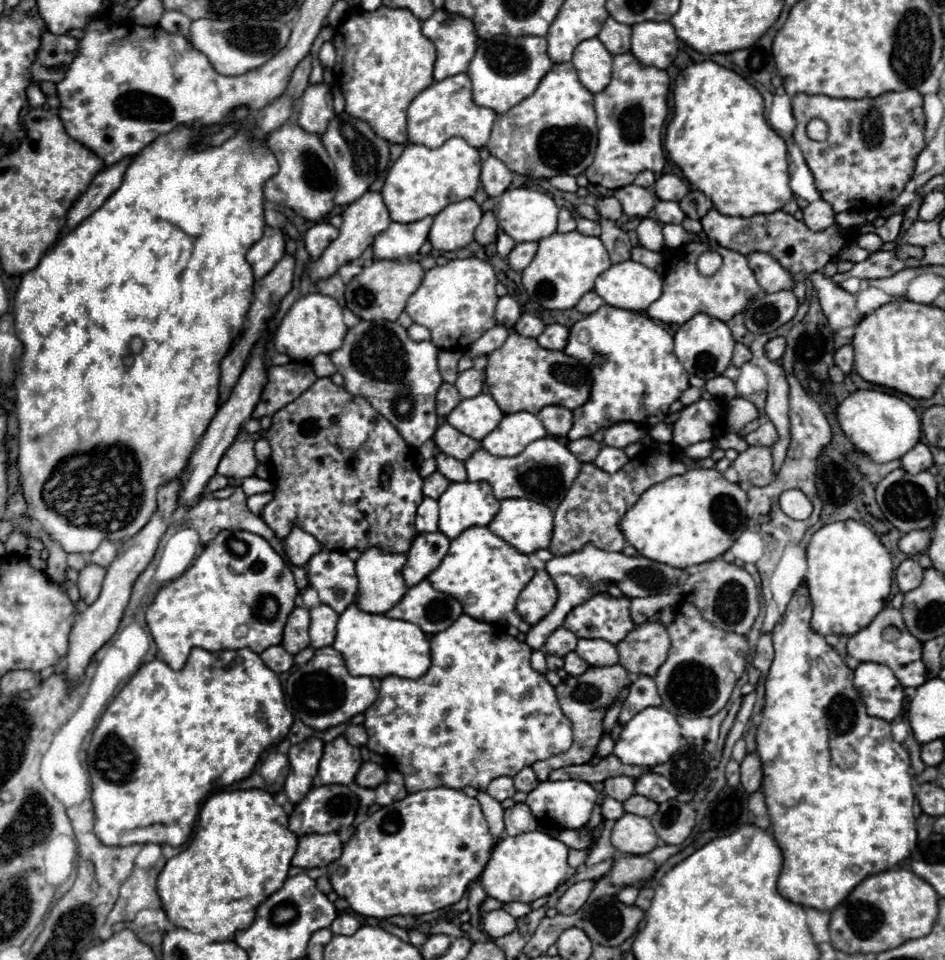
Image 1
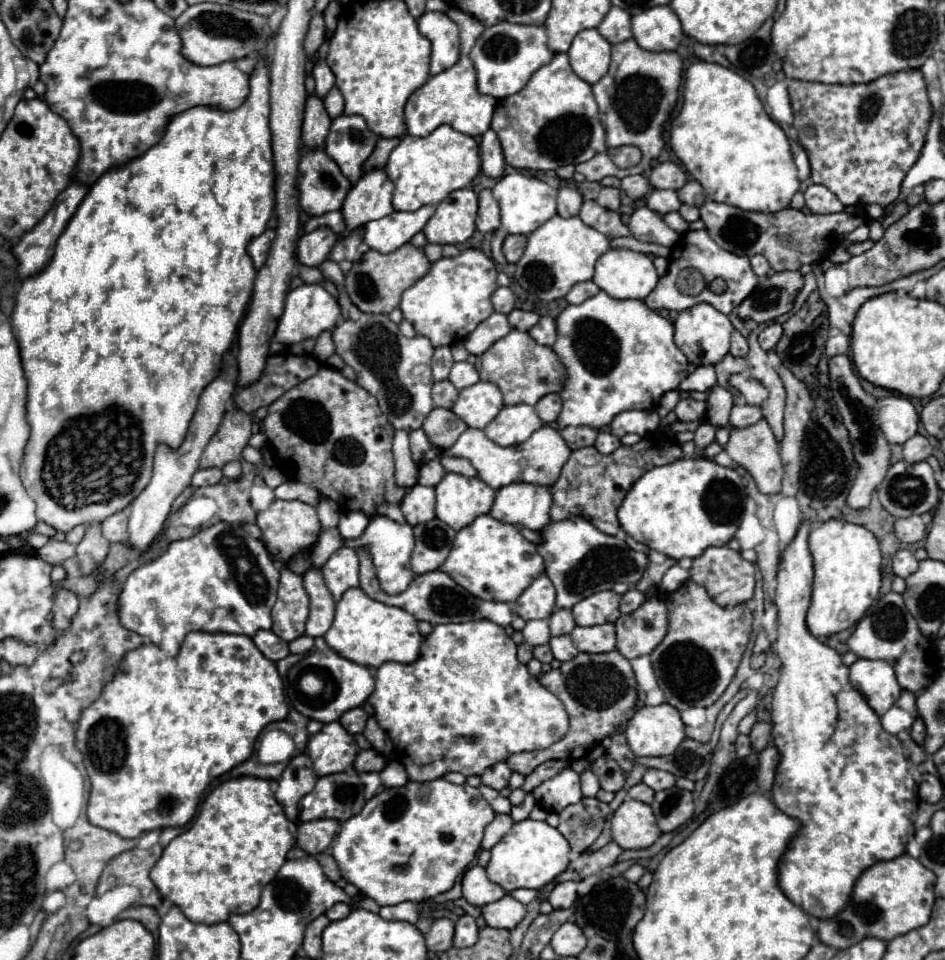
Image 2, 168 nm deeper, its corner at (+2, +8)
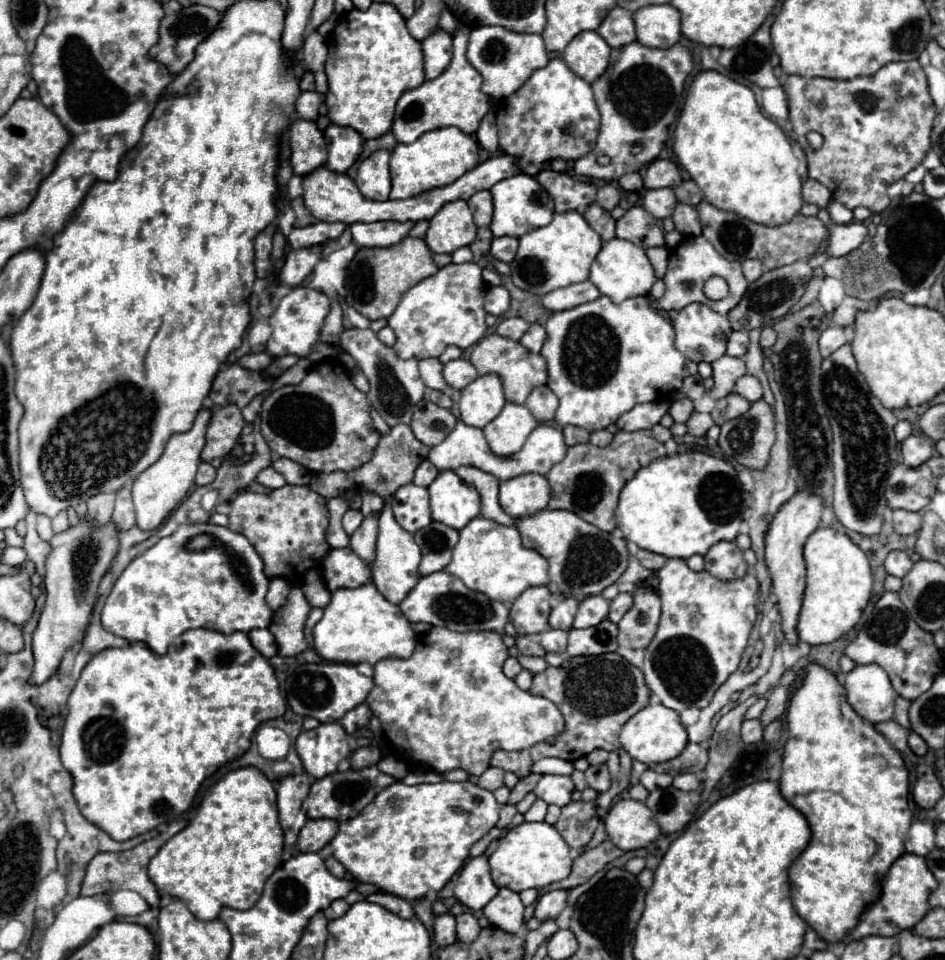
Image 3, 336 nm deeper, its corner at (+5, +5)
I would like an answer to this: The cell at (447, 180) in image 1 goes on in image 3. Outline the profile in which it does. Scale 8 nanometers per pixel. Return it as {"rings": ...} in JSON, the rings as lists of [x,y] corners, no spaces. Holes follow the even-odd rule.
{"rings":[[[437,128],[435,132],[425,132],[419,140],[411,144],[397,144],[391,152],[391,198],[417,196],[431,188],[441,188],[443,184],[455,182],[463,172],[469,172],[479,164],[479,144],[473,136],[461,132],[459,128]]]}

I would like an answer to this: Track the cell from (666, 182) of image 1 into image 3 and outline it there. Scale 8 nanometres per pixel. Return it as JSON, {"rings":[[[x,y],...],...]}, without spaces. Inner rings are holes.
{"rings":[[[653,160],[645,170],[645,188],[675,188],[681,184],[679,166],[671,160]]]}

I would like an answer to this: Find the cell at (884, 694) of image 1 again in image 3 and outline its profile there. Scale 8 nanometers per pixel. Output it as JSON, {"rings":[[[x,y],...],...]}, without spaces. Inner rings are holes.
{"rings":[[[877,664],[855,666],[845,676],[843,686],[847,702],[863,720],[879,724],[893,718],[897,692],[891,688],[887,672]]]}

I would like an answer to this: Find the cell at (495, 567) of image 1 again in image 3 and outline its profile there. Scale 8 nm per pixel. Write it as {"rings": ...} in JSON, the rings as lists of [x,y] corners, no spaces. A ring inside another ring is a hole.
{"rings":[[[483,516],[473,518],[459,532],[459,542],[453,550],[453,560],[445,570],[475,592],[483,592],[491,600],[503,600],[505,604],[515,602],[531,586],[549,586],[549,564],[547,560],[531,548],[525,548],[521,534],[513,526],[503,526],[499,522],[487,520]]]}

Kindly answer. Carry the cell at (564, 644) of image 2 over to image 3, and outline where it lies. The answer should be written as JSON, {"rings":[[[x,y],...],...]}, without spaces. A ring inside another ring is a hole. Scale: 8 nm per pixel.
{"rings":[[[549,628],[547,632],[541,634],[541,646],[547,652],[565,654],[565,648],[567,648],[567,632],[565,630],[553,630],[553,628]]]}

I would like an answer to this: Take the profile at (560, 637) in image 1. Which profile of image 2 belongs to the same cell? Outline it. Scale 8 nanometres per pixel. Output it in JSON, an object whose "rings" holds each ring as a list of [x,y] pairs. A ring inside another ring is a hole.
{"rings":[[[556,609],[550,615],[550,633],[554,637],[568,635],[568,633],[572,633],[574,627],[576,627],[576,623],[574,623],[574,617],[572,617],[572,613],[568,609]]]}

